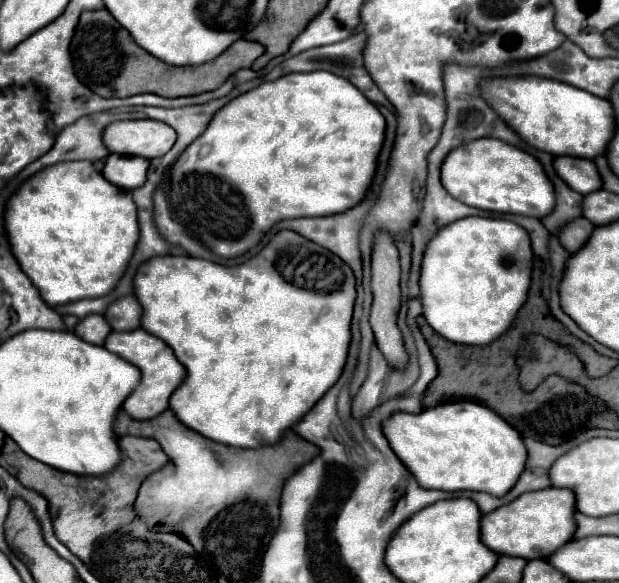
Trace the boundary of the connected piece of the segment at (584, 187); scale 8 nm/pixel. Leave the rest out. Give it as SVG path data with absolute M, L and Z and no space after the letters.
M556 157L554 169L580 195L588 195L592 191L602 189L602 179L596 171L594 161L580 157Z

